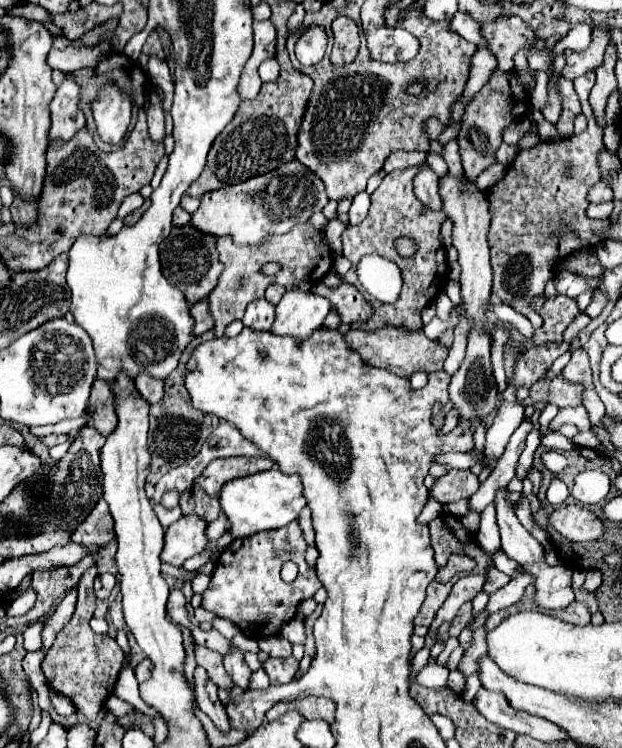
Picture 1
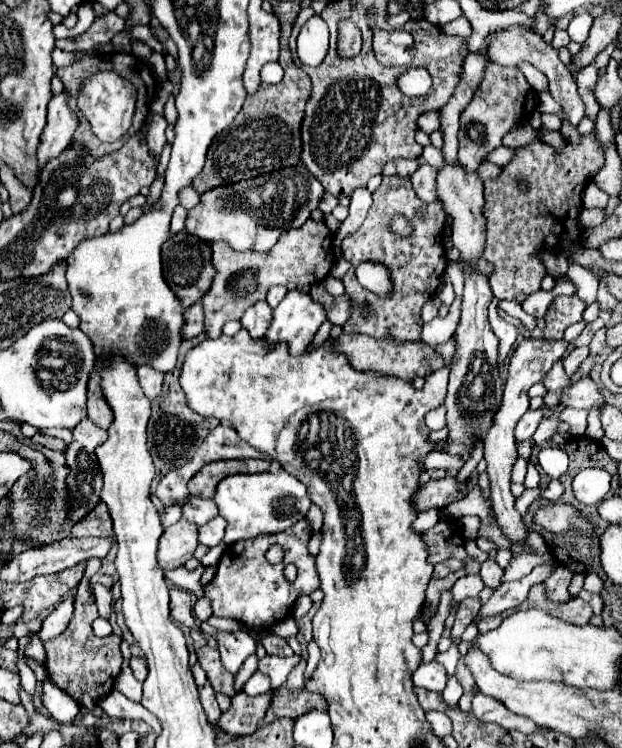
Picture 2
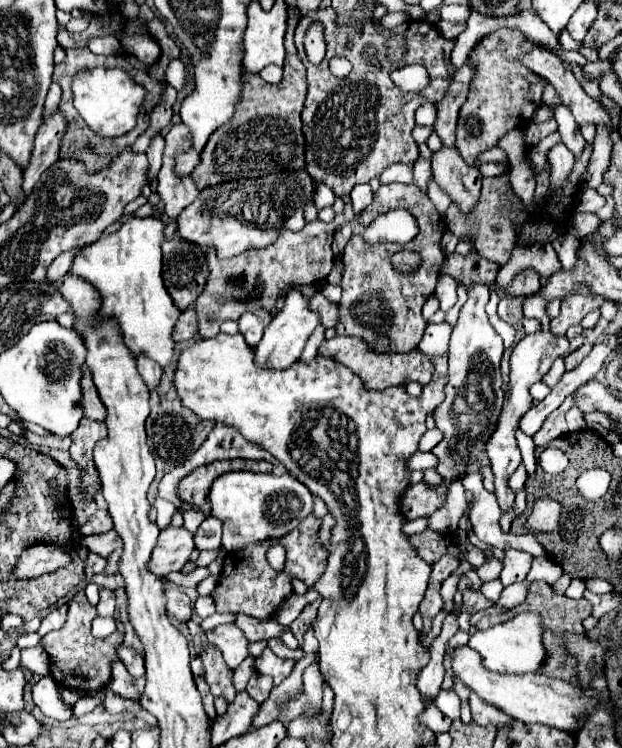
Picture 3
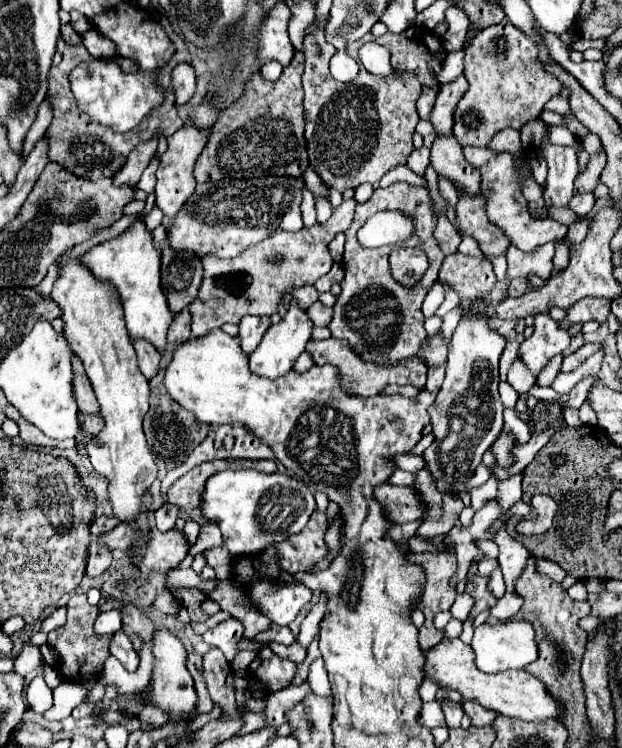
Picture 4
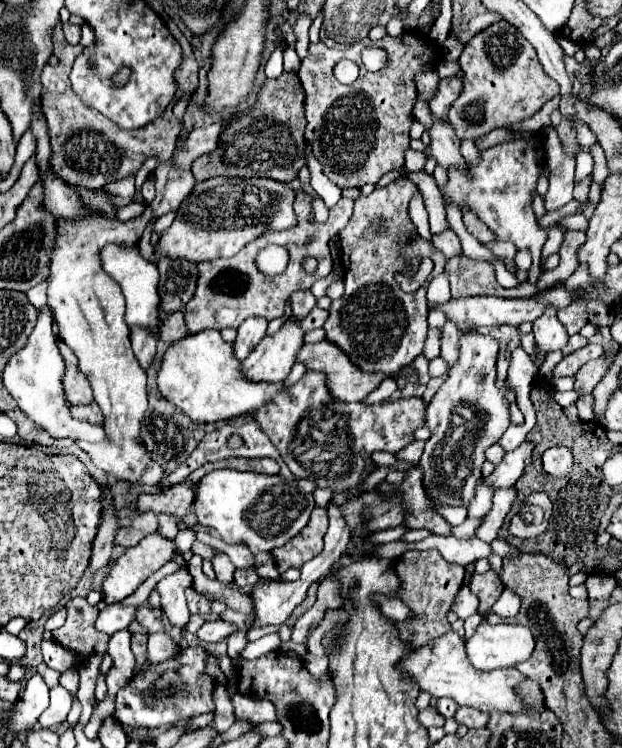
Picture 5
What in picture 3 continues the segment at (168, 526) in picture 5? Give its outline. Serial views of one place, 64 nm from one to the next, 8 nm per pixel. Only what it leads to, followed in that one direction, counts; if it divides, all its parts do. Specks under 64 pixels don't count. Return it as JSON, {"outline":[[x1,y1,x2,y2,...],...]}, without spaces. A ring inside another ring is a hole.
{"outline":[[157,499,153,506,157,512,156,523,158,527,164,529,170,526,172,516,178,510,178,507,169,501,160,501,160,499]]}

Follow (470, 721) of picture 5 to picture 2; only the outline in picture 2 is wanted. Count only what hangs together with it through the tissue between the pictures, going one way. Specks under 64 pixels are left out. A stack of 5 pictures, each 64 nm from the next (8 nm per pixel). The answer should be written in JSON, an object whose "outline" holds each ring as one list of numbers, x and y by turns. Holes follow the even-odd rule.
{"outline":[[476,692,474,694,474,716,478,718,478,720,484,720,484,722,496,722,496,724,500,724,502,728,506,728,506,730,510,730,510,728,518,728,520,732,534,732,536,728,540,728,540,726,536,726,532,720,528,720,528,718,524,718,524,716,516,716,516,714,512,714,510,710,506,710,506,706,504,704,500,704,498,700,494,700,494,698,490,698,490,696,484,696,484,694,480,694,480,692]]}

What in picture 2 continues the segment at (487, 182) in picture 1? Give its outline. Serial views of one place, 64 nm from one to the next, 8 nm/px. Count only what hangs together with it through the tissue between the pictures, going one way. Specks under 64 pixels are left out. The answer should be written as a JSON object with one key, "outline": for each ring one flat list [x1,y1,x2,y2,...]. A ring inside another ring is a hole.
{"outline":[[485,161,480,164,480,178,482,180,488,180,488,178,496,178,502,171,502,167,492,164,491,162]]}

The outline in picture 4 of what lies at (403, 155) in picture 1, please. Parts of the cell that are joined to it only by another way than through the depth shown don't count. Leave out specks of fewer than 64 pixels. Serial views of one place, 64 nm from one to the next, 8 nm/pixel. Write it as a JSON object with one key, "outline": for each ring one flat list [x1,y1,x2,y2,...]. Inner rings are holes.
{"outline":[[398,166,394,170,390,170,382,180,380,180,380,186,390,186,392,182,408,182,408,184,414,184,414,186,422,186,428,190,428,182,424,176,418,176,414,174,412,170,408,170,406,166]]}

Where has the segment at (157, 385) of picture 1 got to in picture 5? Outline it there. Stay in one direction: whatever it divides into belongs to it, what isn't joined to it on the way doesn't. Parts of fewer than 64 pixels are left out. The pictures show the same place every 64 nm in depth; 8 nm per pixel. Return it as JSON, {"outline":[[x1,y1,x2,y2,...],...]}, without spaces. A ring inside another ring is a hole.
{"outline":[[130,328,130,342,140,366,146,370,156,356,156,336,148,328]]}

